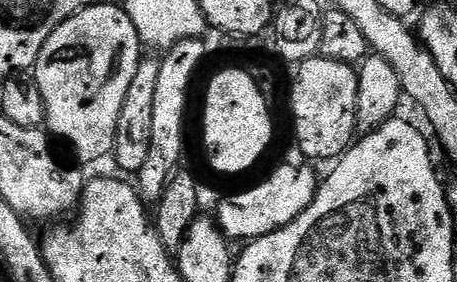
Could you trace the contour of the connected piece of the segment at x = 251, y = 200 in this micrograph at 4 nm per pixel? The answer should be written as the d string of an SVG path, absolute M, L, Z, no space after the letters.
M277 166L262 184L249 188L246 192L237 192L229 196L217 208L215 219L218 228L225 233L230 241L248 242L258 240L260 236L271 234L283 226L287 226L315 198L319 187L319 176L309 168L295 168L299 166Z

